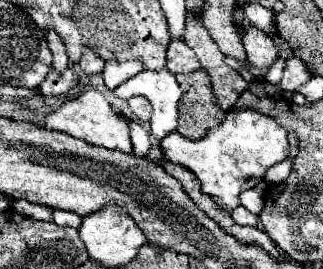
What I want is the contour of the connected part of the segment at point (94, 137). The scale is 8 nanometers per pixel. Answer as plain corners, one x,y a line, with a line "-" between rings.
88,90
88,92
80,94
76,100
64,102
60,108
56,108
52,114
46,116
44,126
50,130
66,132
66,134
80,138
80,140
94,144
94,146
104,146
110,150
120,150
120,152
132,152
130,130
128,130
126,120
114,114
112,106
104,98
104,94
98,90

